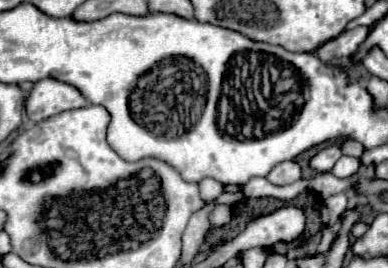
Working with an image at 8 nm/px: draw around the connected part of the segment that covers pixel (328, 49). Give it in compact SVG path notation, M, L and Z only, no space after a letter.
M357 26L353 30L347 30L347 32L339 34L337 38L319 46L313 54L317 54L317 58L321 58L321 62L325 62L325 64L333 64L333 62L335 64L347 64L349 56L365 40L367 32L369 32L369 28L365 28L365 26Z

